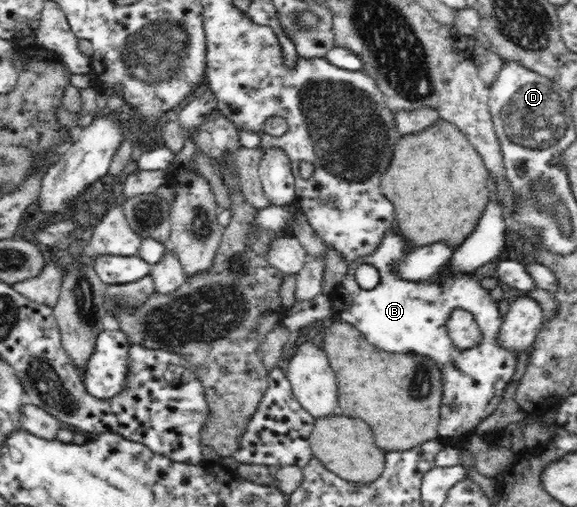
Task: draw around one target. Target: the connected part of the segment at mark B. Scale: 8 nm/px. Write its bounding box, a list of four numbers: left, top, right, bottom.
[328,228,519,445]

